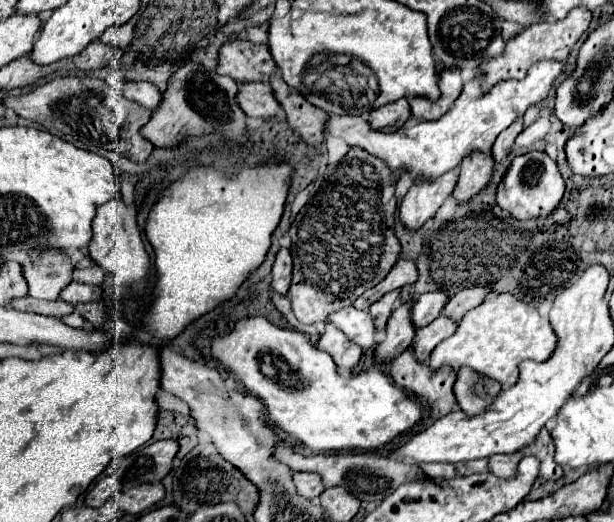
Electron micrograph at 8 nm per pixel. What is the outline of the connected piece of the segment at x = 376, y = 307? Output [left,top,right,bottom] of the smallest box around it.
[370,289,400,329]

